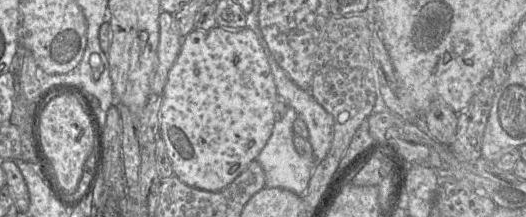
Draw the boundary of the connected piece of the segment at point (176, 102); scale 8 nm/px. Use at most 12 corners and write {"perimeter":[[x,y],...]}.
{"perimeter":[[252,29],[192,30],[162,92],[174,175],[230,185],[277,100]]}

